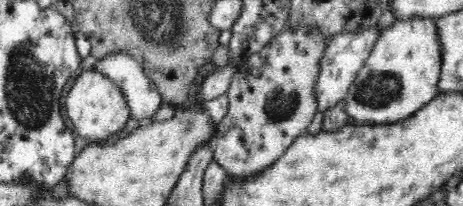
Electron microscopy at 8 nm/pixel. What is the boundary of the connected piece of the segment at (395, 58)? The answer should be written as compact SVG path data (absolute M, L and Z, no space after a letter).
M430 16L398 19L376 40L365 68L346 97L346 112L354 125L388 124L404 120L439 94L444 59L442 37Z

